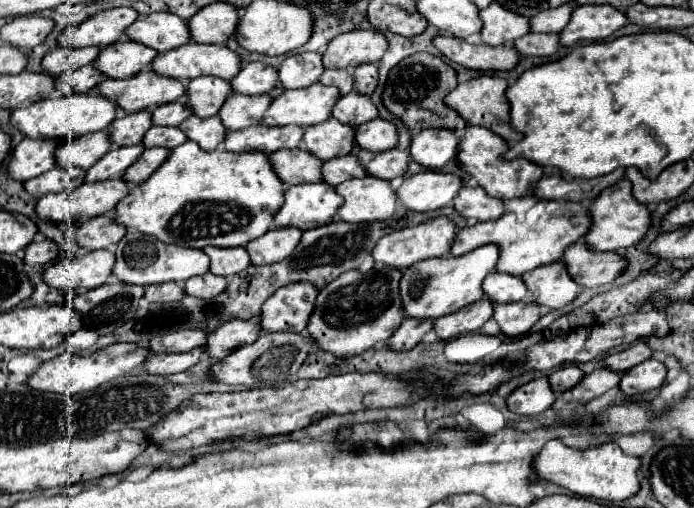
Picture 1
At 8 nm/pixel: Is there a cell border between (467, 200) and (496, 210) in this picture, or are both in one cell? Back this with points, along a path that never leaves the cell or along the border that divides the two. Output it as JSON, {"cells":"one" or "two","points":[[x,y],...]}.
{"cells":"one","points":[[491,203]]}

